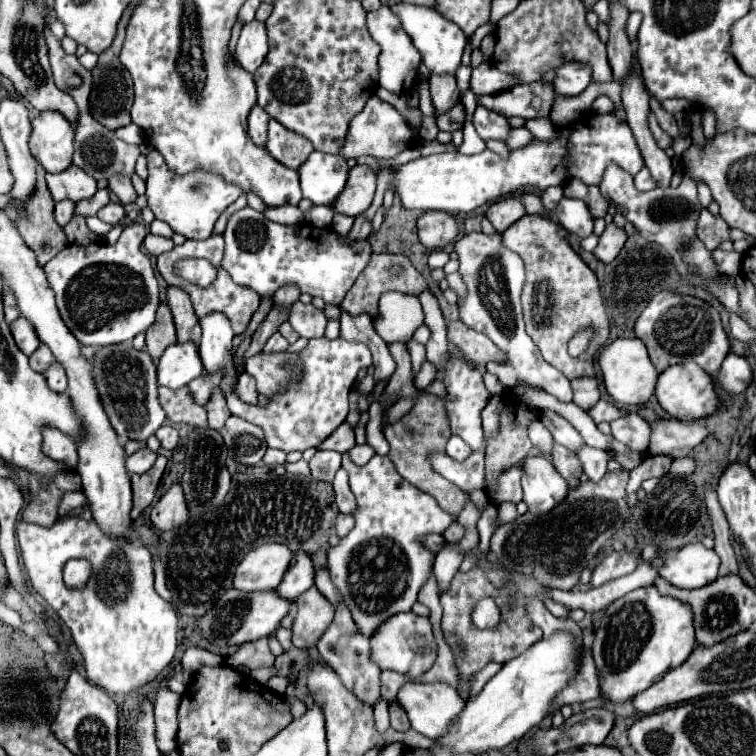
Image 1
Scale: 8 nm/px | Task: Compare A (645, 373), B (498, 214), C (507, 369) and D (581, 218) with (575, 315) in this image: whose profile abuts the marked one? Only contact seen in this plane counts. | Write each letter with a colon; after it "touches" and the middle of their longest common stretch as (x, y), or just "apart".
A: touches (599, 352)
B: touches (513, 223)
C: touches (522, 312)
D: touches (560, 224)

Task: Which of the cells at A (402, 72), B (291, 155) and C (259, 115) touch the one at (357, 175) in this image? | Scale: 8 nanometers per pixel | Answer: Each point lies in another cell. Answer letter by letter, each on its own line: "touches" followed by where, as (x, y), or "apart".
A: apart
B: apart
C: apart

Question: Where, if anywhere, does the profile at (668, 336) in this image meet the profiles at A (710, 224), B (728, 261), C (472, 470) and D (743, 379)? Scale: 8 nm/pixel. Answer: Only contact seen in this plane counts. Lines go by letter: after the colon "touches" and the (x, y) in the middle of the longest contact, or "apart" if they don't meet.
A: apart
B: apart
C: apart
D: touches (721, 363)

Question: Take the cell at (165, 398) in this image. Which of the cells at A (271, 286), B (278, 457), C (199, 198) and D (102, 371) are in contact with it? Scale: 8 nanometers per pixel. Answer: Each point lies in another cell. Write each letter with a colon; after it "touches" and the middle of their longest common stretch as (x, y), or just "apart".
A: apart
B: apart
C: apart
D: touches (161, 405)

